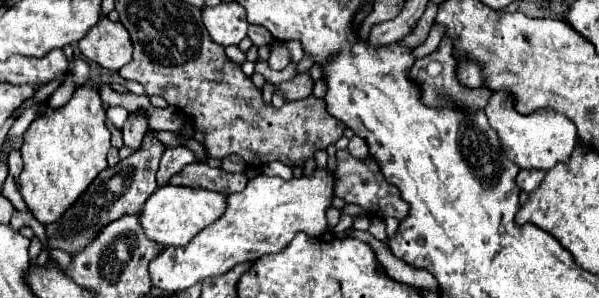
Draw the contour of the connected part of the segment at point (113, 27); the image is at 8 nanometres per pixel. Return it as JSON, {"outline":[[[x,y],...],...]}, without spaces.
{"outline":[[[100,18],[94,28],[80,40],[80,52],[84,58],[98,62],[108,70],[120,70],[132,60],[132,40],[120,22]]]}

